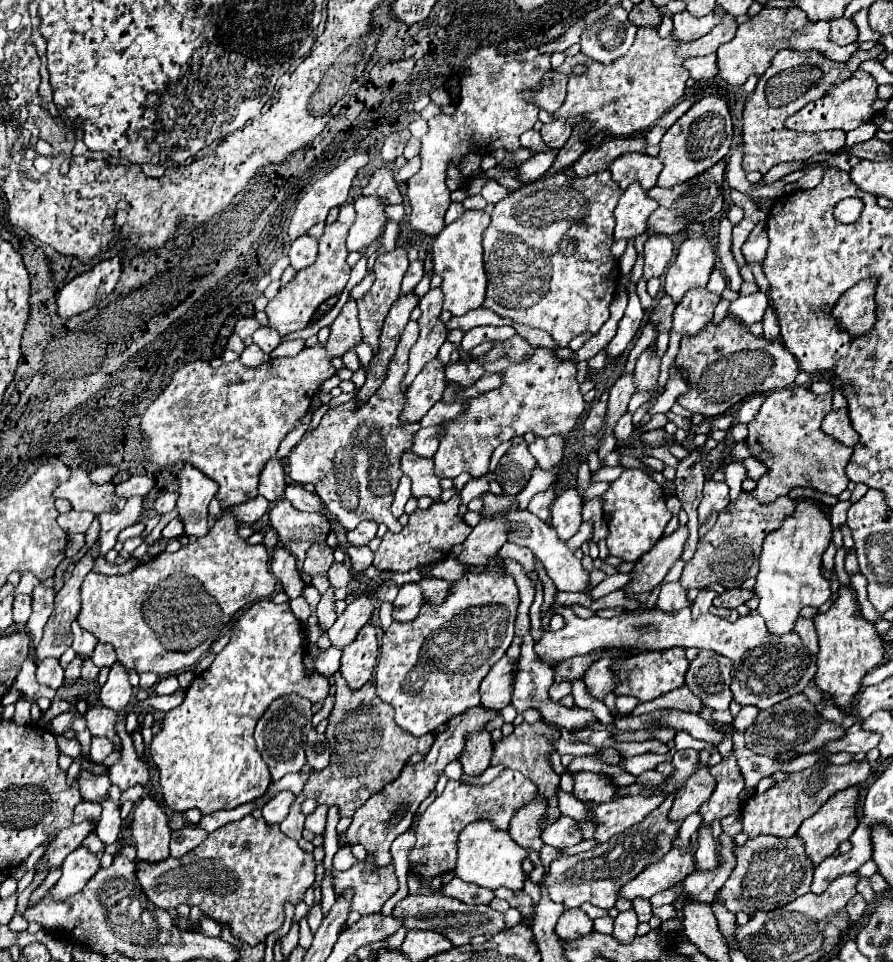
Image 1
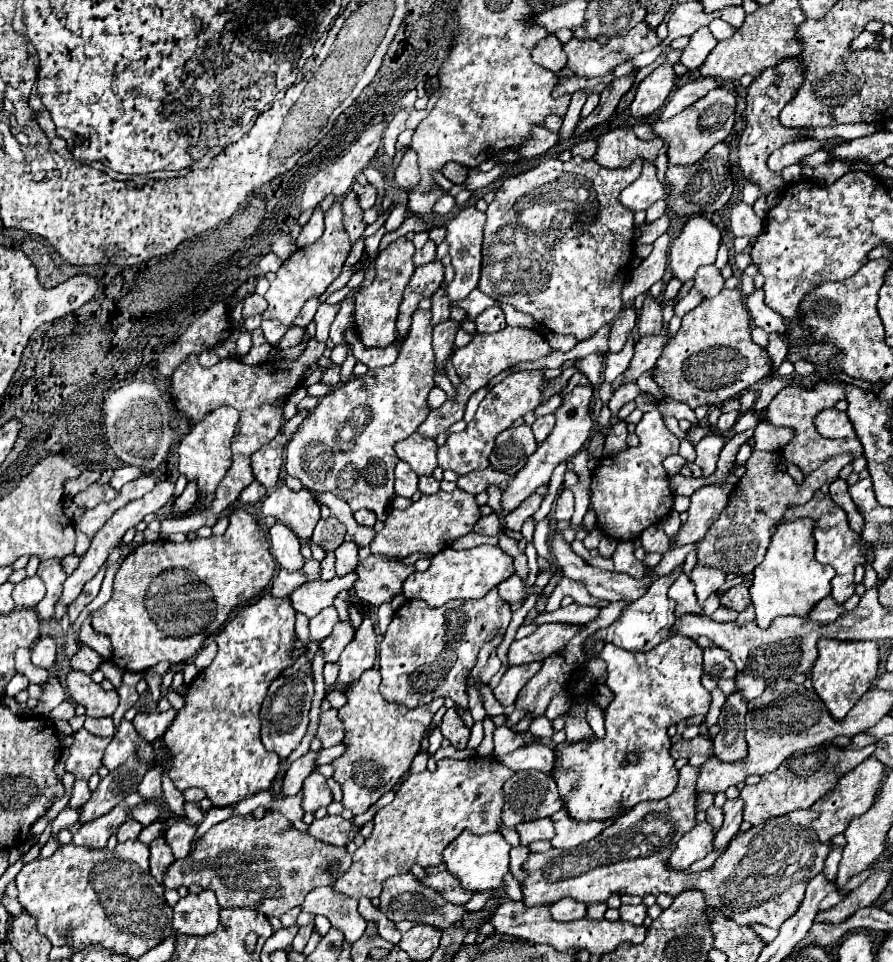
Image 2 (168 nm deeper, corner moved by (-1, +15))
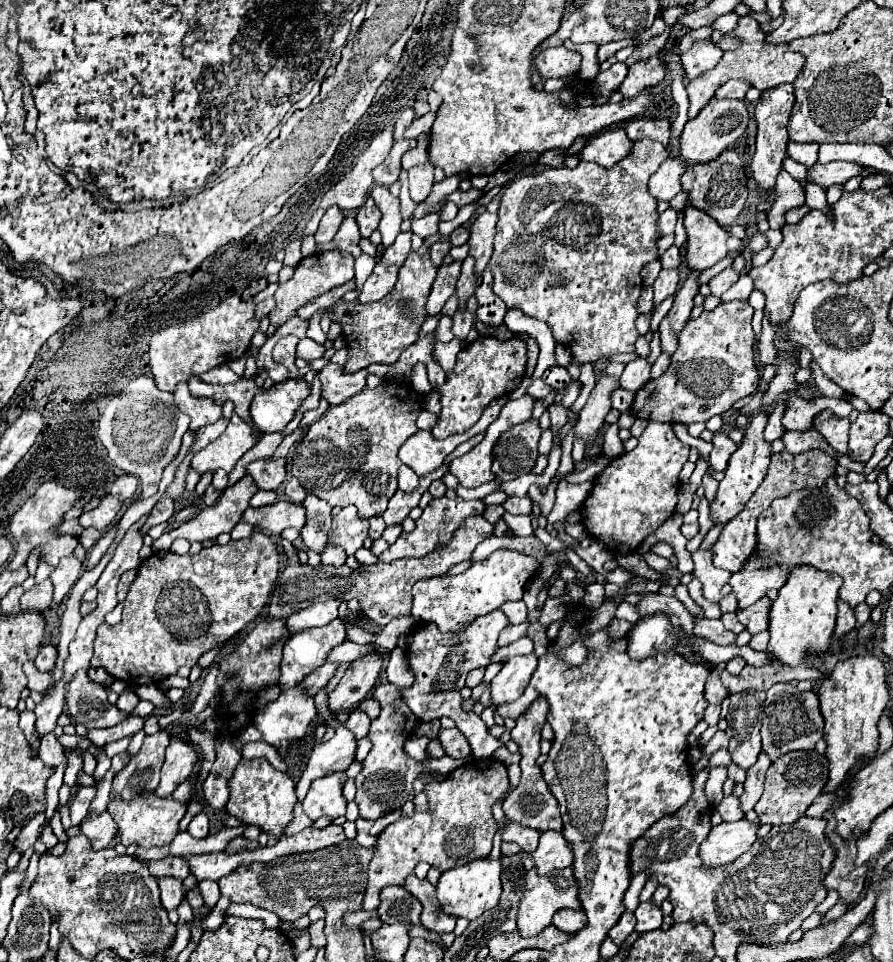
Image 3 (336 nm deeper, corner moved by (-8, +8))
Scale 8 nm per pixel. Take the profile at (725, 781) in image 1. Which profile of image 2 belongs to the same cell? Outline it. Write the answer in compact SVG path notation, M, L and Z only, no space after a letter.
M736 690L730 694L720 712L720 732L714 738L716 758L722 762L738 762L748 754L748 744L744 740L744 716L748 712L748 702Z

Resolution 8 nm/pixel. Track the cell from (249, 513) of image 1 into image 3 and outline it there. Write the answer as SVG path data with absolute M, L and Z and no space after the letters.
M259 489L253 497L251 497L251 507L265 507L275 503L275 491L263 491Z

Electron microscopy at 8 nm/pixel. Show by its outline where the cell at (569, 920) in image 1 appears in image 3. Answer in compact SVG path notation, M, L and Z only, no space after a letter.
M563 909L563 911L557 911L553 917L553 925L565 933L577 933L585 923L587 923L587 917L583 911Z

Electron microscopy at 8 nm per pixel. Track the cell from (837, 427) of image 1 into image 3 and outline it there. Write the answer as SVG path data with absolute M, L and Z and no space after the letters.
M821 411L815 417L815 429L821 431L823 437L829 441L829 445L839 453L847 453L849 425L851 425L849 419L837 417L833 411Z

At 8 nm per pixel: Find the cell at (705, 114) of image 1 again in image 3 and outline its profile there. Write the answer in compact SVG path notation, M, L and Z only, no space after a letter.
M721 99L709 101L707 107L695 117L685 123L681 133L681 159L687 163L707 163L721 155L731 143L735 143L747 129L749 113L747 105L737 99Z

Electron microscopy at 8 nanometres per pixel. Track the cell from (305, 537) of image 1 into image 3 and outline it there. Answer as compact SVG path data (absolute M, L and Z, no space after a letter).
M275 501L259 509L249 507L243 513L243 521L257 525L261 529L267 529L271 533L281 533L287 527L295 527L297 531L301 531L307 517L305 517L303 505L297 505L291 501Z

